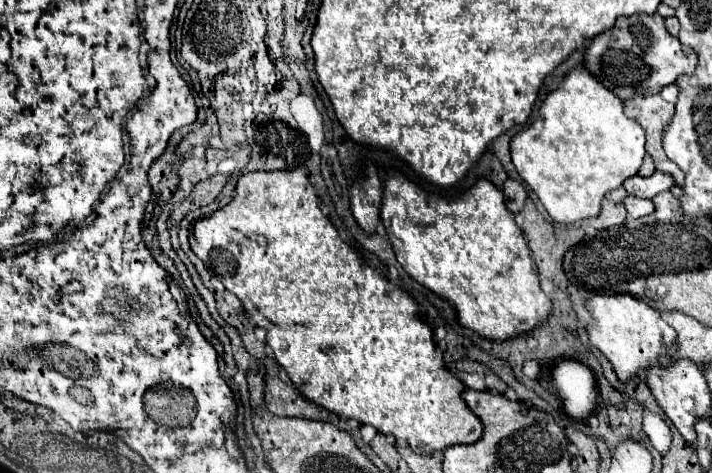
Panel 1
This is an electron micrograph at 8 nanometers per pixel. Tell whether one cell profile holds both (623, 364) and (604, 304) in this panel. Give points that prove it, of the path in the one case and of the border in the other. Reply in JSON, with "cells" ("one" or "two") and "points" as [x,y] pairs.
{"cells":"one","points":[[613,334]]}

